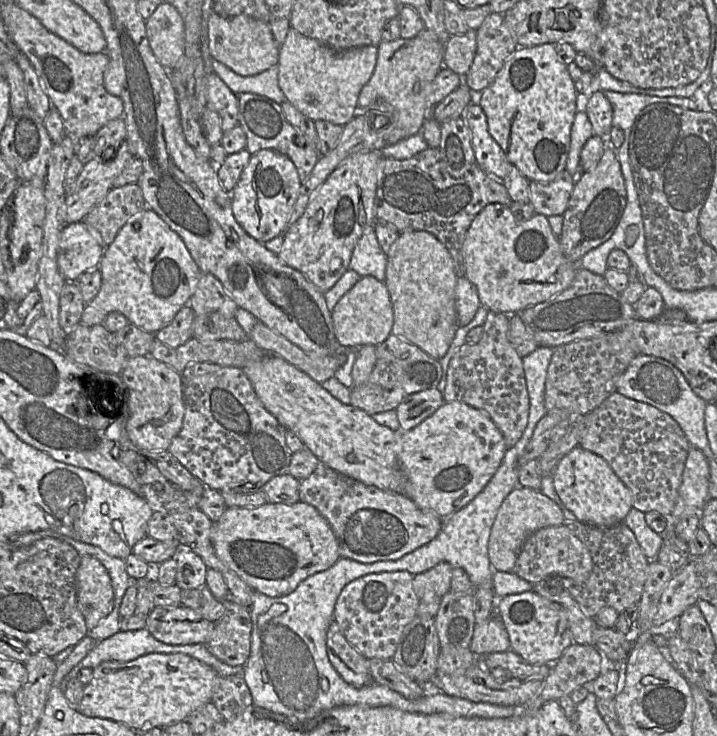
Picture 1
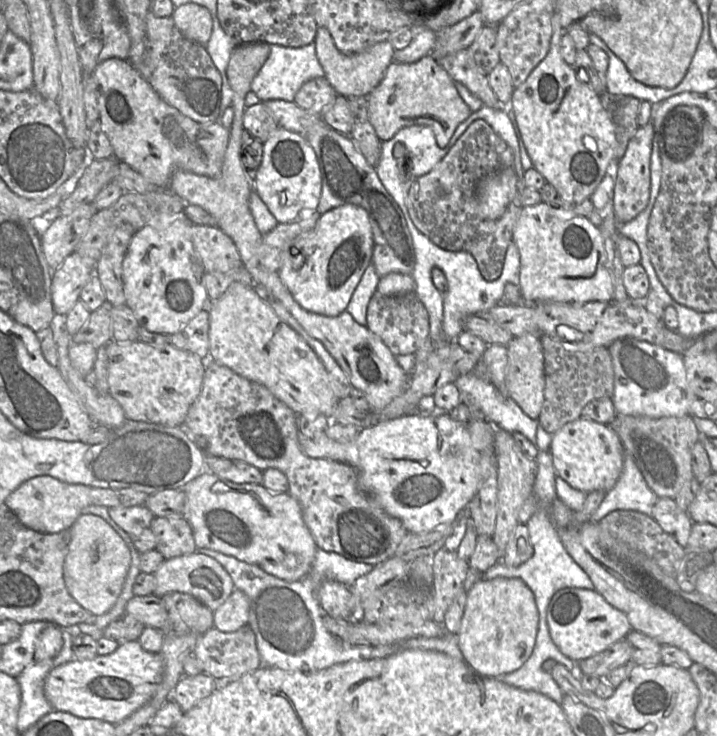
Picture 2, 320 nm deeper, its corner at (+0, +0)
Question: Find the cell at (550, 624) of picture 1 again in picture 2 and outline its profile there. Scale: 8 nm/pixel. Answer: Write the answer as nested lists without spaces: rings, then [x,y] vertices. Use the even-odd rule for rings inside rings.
[[[565,588],[552,597],[547,609],[550,636],[566,657],[580,662],[623,640],[632,630],[627,616],[610,605],[596,590]]]

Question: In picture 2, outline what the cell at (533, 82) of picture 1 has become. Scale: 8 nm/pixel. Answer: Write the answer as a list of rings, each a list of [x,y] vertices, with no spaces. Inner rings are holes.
[[[554,12],[552,16],[552,29],[553,33],[550,43],[550,49],[547,56],[531,72],[526,81],[519,87],[514,89],[511,98],[511,104],[518,129],[521,133],[523,143],[525,145],[527,154],[532,162],[533,168],[544,177],[545,181],[548,184],[552,185],[556,189],[563,201],[570,204],[580,204],[585,199],[590,199],[591,195],[605,176],[609,163],[616,155],[616,138],[614,131],[614,123],[610,112],[603,105],[600,96],[597,95],[589,85],[585,84],[584,82],[580,82],[577,79],[575,69],[564,61],[561,55],[561,40],[562,37],[566,33],[568,33],[568,31],[566,31],[562,27],[558,12]]]

